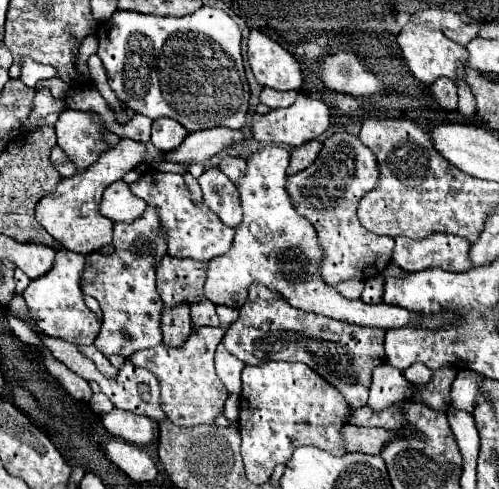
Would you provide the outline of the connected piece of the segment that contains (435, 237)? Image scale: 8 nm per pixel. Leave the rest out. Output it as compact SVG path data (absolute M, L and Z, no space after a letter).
M432 233L424 239L396 237L392 263L404 271L422 271L428 267L440 267L446 271L468 271L468 247L464 237L452 233Z

